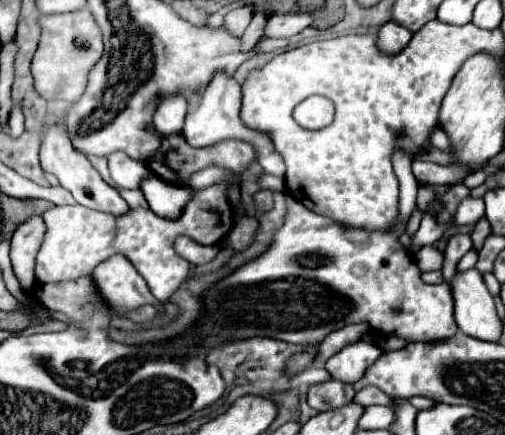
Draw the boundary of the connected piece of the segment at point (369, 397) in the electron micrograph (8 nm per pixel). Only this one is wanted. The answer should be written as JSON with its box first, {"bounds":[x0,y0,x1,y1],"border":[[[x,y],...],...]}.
{"bounds":[354,386,392,406],"border":[[[366,386],[360,392],[356,392],[354,402],[362,404],[362,406],[370,406],[370,404],[386,404],[386,406],[390,406],[392,398],[388,398],[382,390],[378,390],[374,386]]]}

